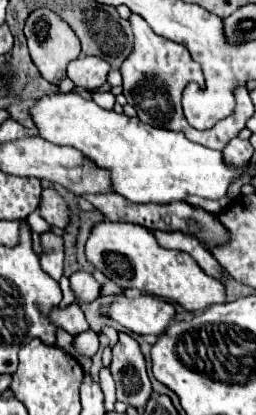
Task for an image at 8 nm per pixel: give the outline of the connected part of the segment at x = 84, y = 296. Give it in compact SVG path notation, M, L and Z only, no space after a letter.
M73 272L69 282L71 282L71 290L73 290L77 302L93 302L99 296L101 286L87 272Z

